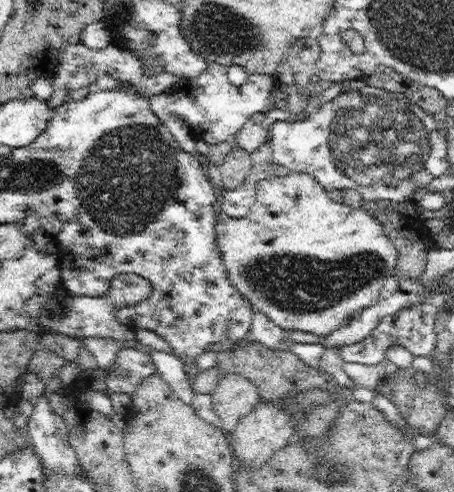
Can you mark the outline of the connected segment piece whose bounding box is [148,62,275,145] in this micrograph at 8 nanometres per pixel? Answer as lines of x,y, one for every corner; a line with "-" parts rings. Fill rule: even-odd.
208,62
198,76
183,78
163,93
152,95
148,99
149,106
162,122
171,114
184,118
193,134
210,145
233,141
245,122
252,116
262,116
272,106
270,92
275,83
273,75
253,74
249,75
242,86
236,86
228,80
227,68
217,62

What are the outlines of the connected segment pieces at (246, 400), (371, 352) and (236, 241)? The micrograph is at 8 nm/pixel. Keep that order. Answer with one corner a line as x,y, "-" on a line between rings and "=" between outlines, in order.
239,374
222,377
210,395
215,413
219,416
219,427
227,435
232,434
238,421
260,401
254,383
=
422,303
410,309
400,310
396,316
384,320
374,333
371,333
361,342
341,346
340,355
343,362
376,365
383,363
386,351
392,345
405,346
413,357
430,357
436,346
435,320
438,310
430,304
=
298,171
290,172
289,175
278,177
272,176
268,179
262,179
257,184
257,196
255,203
252,205
251,211
242,218
228,216
222,211
216,214
216,245
220,249
220,257
224,261
224,268
228,280
236,287
238,293
250,302
251,308
255,312
262,312
268,315
273,324
278,327
289,331
302,331
311,333
318,337
326,337
344,324
348,324
363,310
374,306
378,302
378,296
389,276
394,275
396,260
398,260
398,251
394,243
390,241
389,236
382,230
382,223
368,213
362,207
352,209
349,205
338,203
328,197
326,189
314,178
312,175
301,173

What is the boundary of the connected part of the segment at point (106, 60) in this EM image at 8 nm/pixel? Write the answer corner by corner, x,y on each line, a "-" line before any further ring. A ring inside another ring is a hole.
82,42
71,44
62,50
60,64
51,76
53,93
49,100
49,106
55,109
60,107
69,90
76,90
88,85
94,86
96,78
102,73
110,74
112,78
116,78
120,83
128,84
132,88
142,86
142,80
144,80
142,60
122,46
110,44
102,50
94,50

